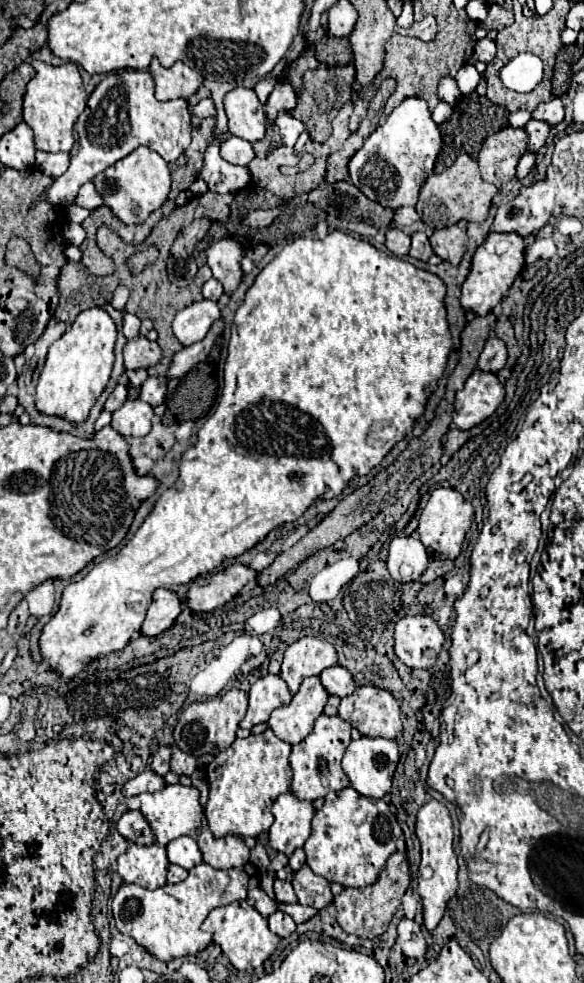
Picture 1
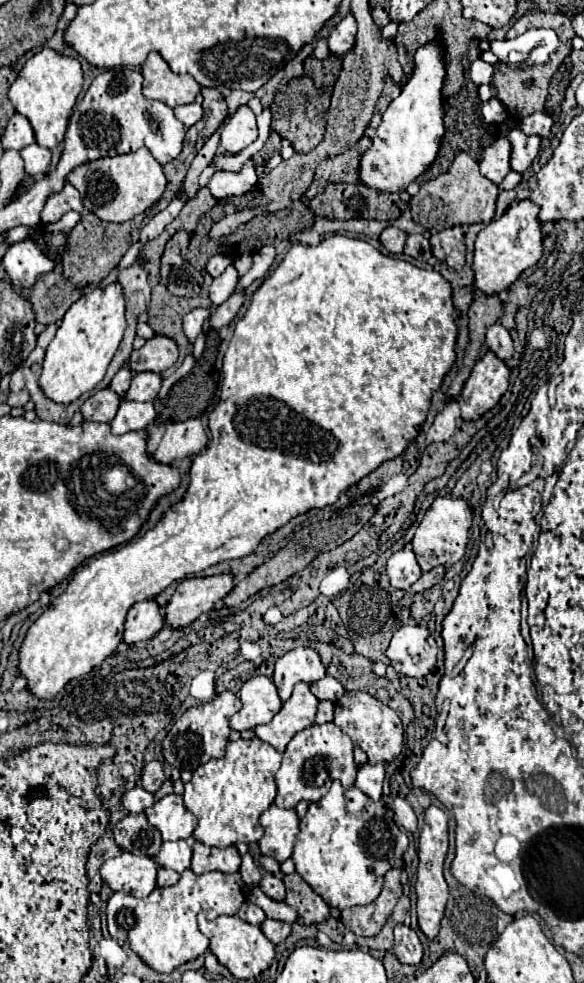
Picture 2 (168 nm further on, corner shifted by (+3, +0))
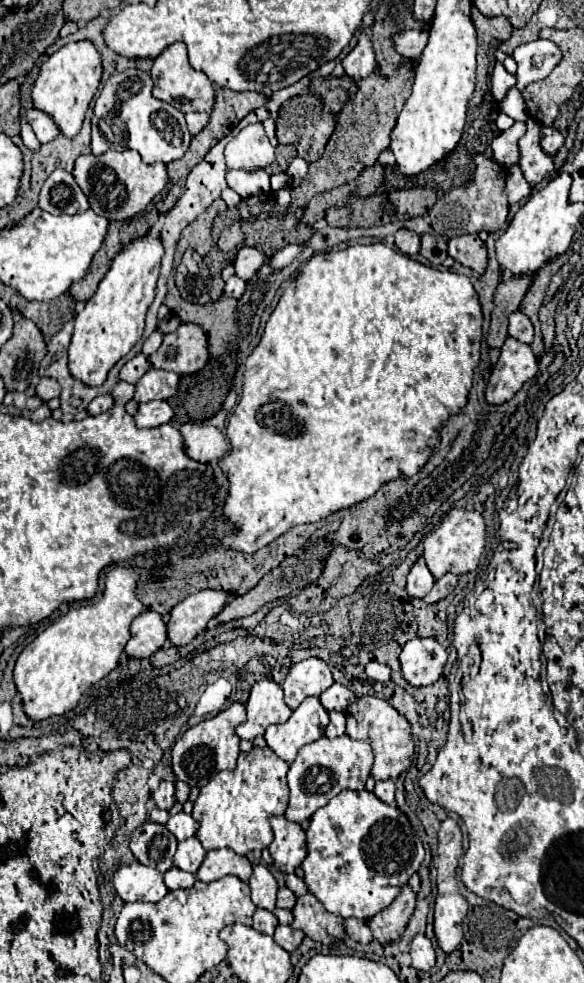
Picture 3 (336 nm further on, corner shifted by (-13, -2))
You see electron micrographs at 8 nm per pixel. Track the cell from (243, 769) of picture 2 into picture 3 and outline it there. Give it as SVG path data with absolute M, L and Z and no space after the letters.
M254 747L250 753L238 755L238 767L234 771L224 771L212 777L208 785L200 789L192 809L192 817L200 823L196 837L202 847L206 851L228 847L236 855L268 847L274 839L268 817L282 815L288 807L286 773L288 763L282 761L272 749Z

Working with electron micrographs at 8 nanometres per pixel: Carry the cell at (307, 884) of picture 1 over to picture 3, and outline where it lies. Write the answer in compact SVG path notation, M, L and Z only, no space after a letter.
M312 893L298 897L292 915L290 927L304 931L304 935L316 943L334 945L346 937L344 919L328 913Z

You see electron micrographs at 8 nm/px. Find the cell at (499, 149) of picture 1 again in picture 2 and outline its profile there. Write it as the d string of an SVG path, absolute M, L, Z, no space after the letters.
M506 135L498 137L490 147L484 149L480 159L480 173L492 183L500 185L502 179L510 173L510 151L512 145Z

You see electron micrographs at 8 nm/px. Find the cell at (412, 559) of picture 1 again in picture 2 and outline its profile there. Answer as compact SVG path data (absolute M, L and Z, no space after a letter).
M404 547L388 559L386 573L390 577L390 585L398 589L410 589L422 575L422 569L416 561L416 555L410 547Z

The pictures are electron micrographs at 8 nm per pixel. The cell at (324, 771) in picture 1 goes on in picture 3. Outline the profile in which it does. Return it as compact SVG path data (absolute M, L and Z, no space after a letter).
M342 735L334 739L320 737L318 741L304 745L298 751L286 775L290 787L290 803L284 817L288 821L302 823L310 819L316 809L324 807L340 791L344 789L362 791L370 775L370 767L372 767L372 749L366 741L352 741L348 735Z

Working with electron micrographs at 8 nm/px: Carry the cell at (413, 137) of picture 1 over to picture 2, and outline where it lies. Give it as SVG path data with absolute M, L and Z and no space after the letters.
M428 43L414 55L414 61L416 69L412 77L384 111L382 123L372 137L372 147L360 159L360 183L380 193L400 193L420 177L436 159L444 135L442 81L446 71L442 47L438 43Z

